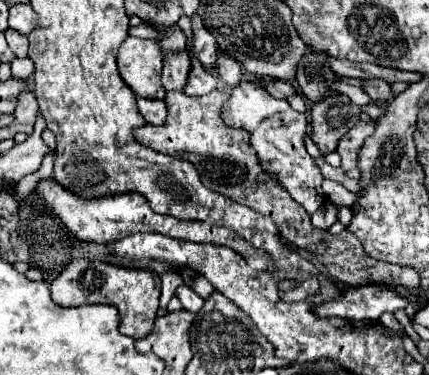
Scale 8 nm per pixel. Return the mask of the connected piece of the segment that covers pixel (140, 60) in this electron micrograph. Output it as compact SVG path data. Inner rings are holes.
M128 36L118 50L118 70L136 96L164 98L160 84L162 54L158 54L156 40Z

